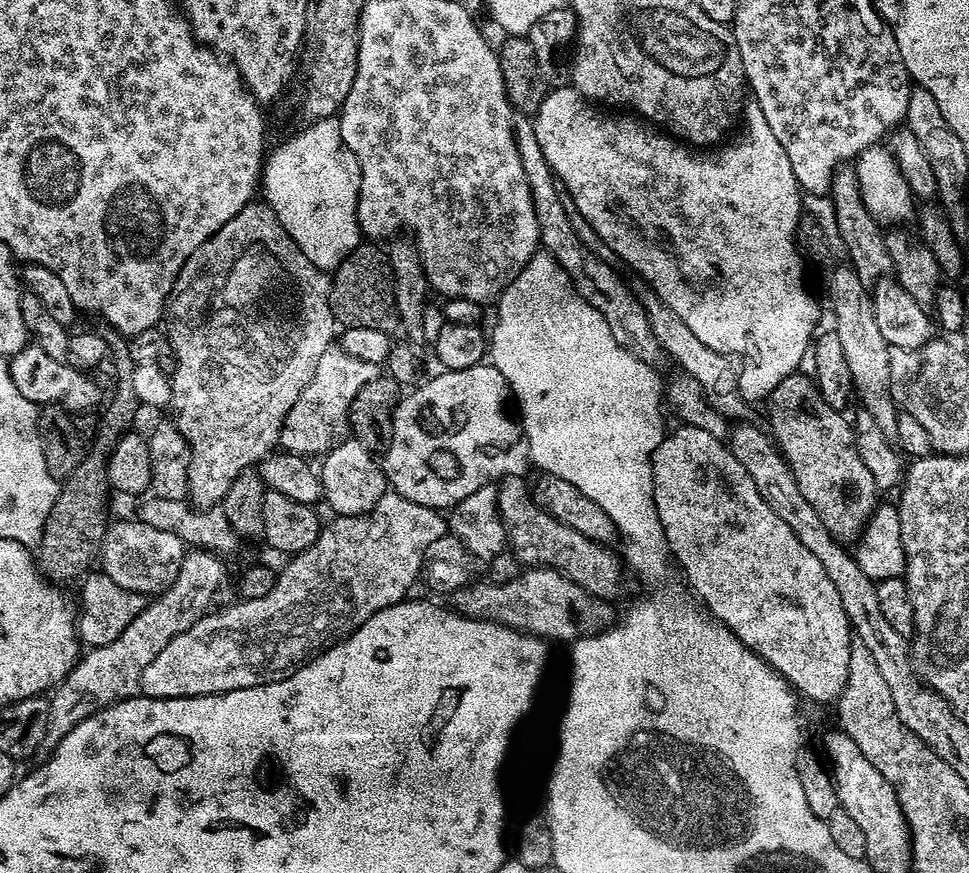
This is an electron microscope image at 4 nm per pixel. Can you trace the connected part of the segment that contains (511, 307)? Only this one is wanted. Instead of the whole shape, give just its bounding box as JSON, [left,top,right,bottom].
[490,250,670,580]

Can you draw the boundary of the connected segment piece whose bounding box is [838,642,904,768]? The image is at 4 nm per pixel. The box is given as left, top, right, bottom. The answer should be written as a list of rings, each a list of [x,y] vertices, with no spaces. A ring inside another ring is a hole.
[[[859,642],[850,646],[848,678],[838,697],[839,704],[839,727],[858,744],[870,763],[876,768],[884,768],[884,760],[888,760],[884,752],[892,752],[892,744],[904,743],[903,733],[898,730],[901,721],[897,718],[890,686],[886,686],[886,678],[882,678],[882,670],[878,670],[878,662],[870,658],[870,650]]]

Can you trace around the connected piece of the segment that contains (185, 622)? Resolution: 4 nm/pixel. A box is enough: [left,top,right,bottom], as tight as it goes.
[35,548,224,762]

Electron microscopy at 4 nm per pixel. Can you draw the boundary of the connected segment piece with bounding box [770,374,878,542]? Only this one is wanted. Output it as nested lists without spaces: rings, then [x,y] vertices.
[[[793,374],[782,378],[780,385],[772,391],[770,403],[772,403],[770,432],[789,470],[793,472],[798,489],[802,490],[806,501],[810,502],[817,511],[818,517],[825,524],[830,535],[840,542],[855,541],[863,532],[865,524],[868,523],[868,517],[876,508],[878,489],[873,475],[859,457],[856,433],[850,420],[844,417],[846,415],[843,411],[832,409],[827,404],[819,392],[818,384],[811,376]]]

